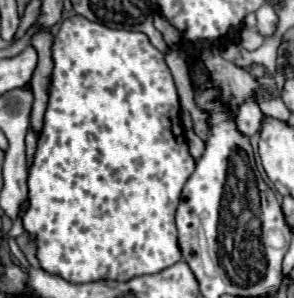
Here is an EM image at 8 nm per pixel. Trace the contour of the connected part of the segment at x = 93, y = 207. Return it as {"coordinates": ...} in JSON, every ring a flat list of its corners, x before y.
{"coordinates":[[72,16,62,22,60,32,54,36,52,46,52,58,54,58,54,74,52,74,52,86,50,86,50,100,48,110,44,116,44,130,38,136,38,150,34,164,30,168,28,176,28,200,30,208,24,216,24,228,26,232,36,234,38,238,38,260,40,266,56,274,68,282,96,282,96,280,118,280,128,282,136,276,144,274,156,274,178,260,182,260,178,240,176,240,176,224,174,224,174,212,180,200,180,192,194,172,194,160,188,152,188,144,184,140,184,130,180,126,180,102,178,92,174,86,174,80,170,76,170,70,164,62,162,52,158,52,150,40,140,32,128,32,128,30,112,30,104,24,90,22,84,16]]}

